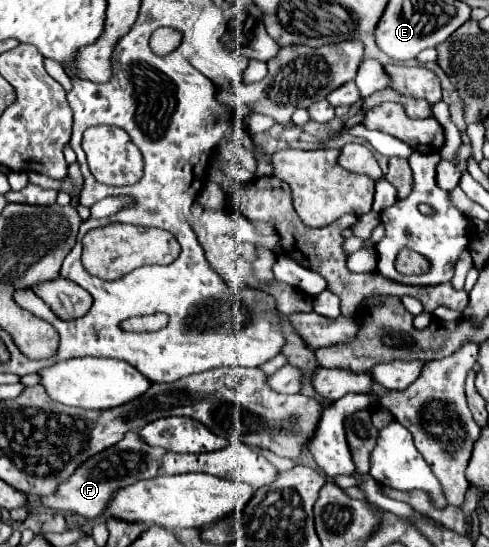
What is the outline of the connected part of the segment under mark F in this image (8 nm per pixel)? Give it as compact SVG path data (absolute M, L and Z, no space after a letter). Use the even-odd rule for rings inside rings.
M128 432L118 444L110 446L108 450L88 458L72 476L68 482L60 484L58 492L54 496L42 498L48 508L64 510L64 512L76 512L84 518L96 518L108 508L108 502L116 494L116 490L124 488L126 484L134 484L140 480L148 480L160 474L160 460L166 454L164 448L152 448L140 440L138 432Z

